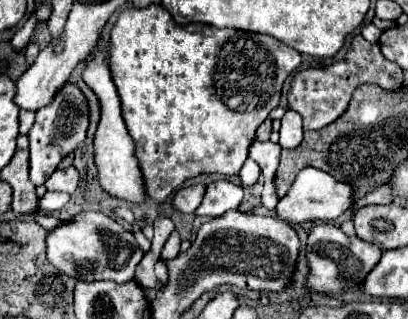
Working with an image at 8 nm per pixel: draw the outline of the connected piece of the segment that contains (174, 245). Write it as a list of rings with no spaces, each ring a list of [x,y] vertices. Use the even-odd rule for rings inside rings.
[[[172,231],[166,245],[164,245],[164,249],[162,249],[162,259],[164,261],[174,259],[178,255],[178,251],[180,251],[180,235],[178,235],[178,231]]]

